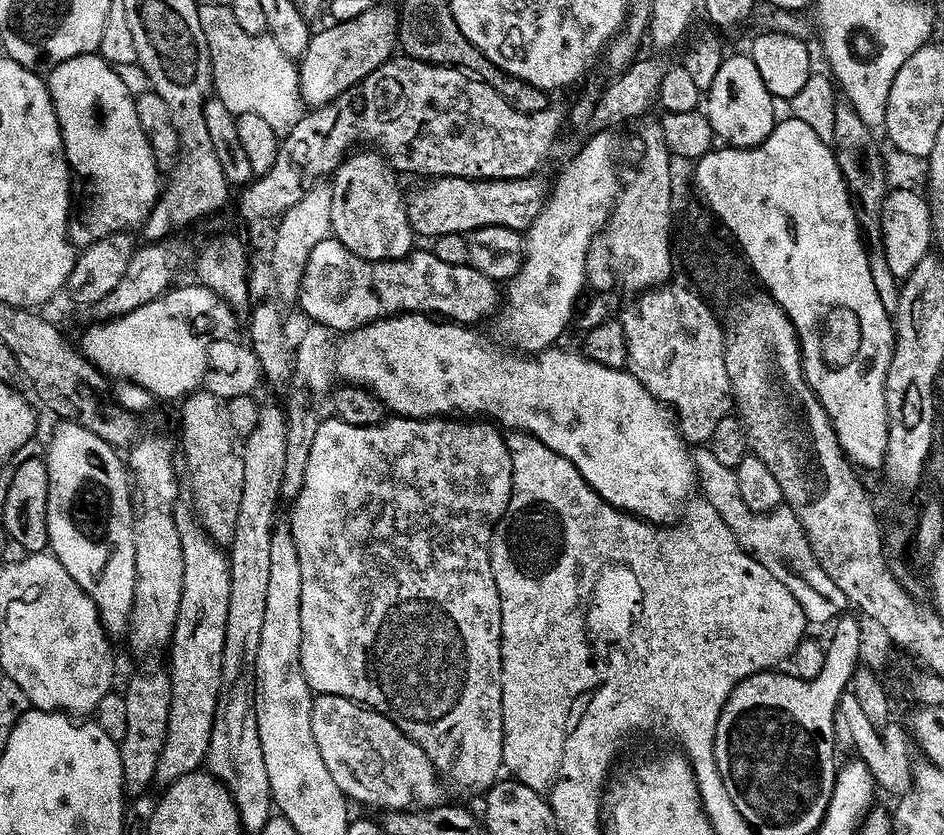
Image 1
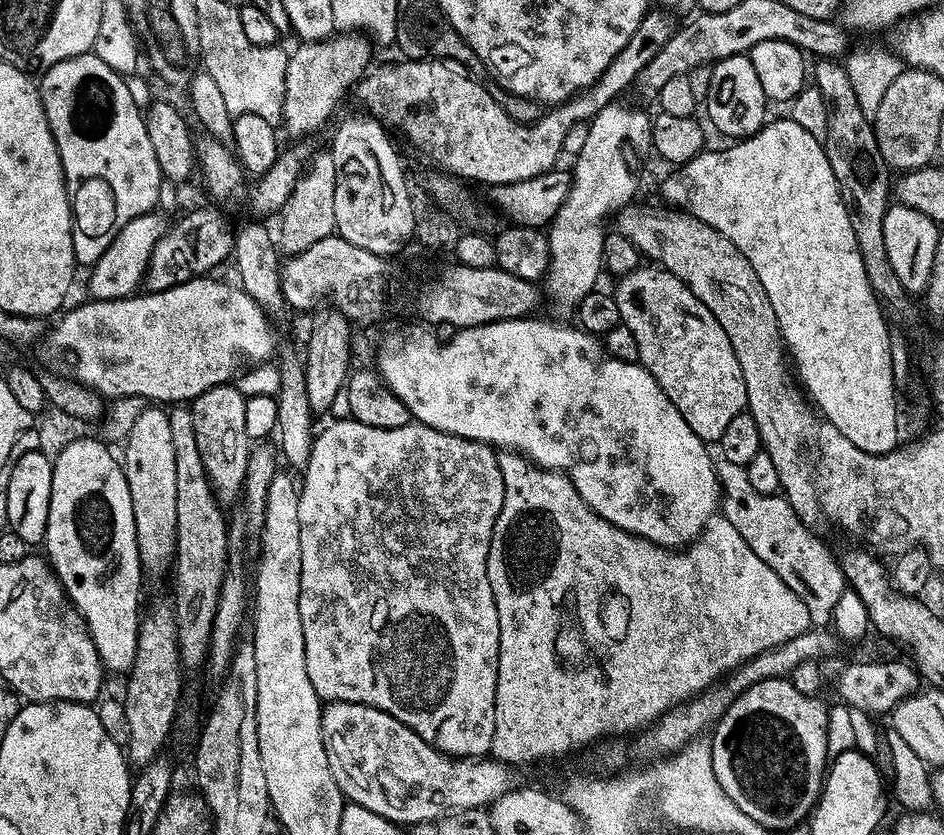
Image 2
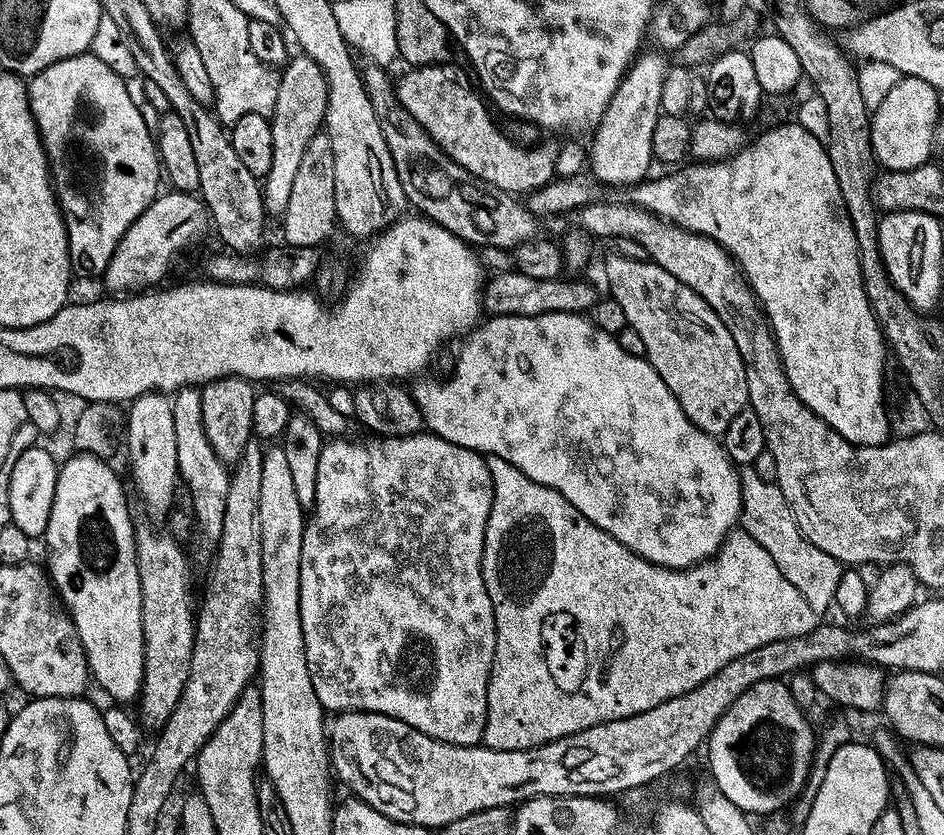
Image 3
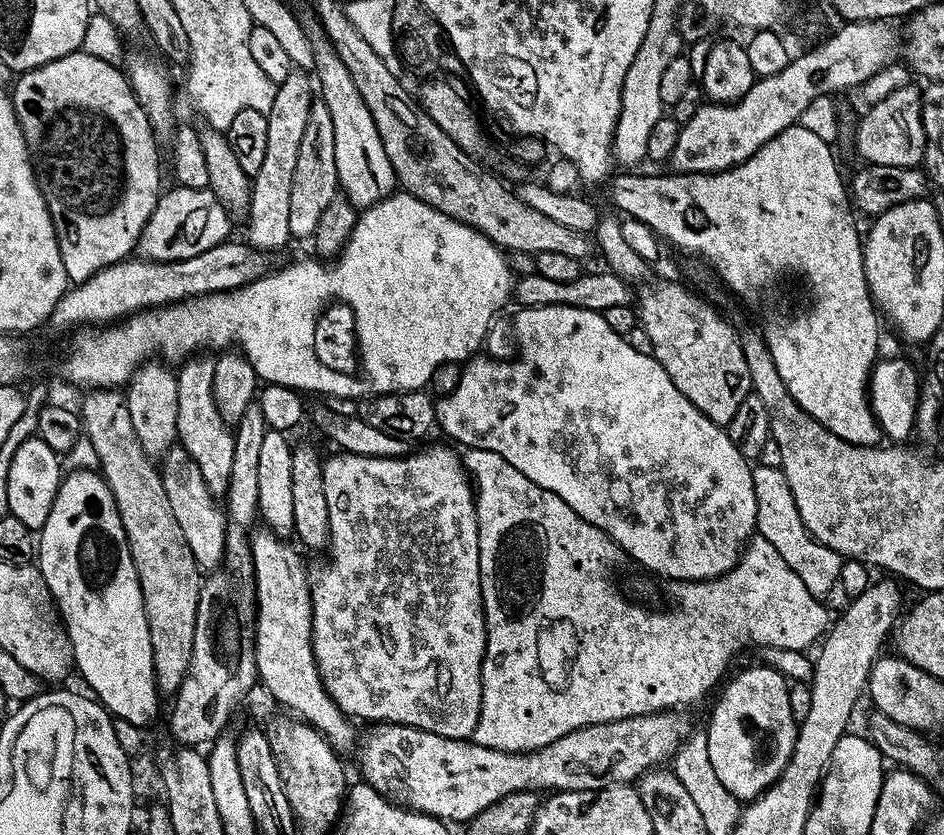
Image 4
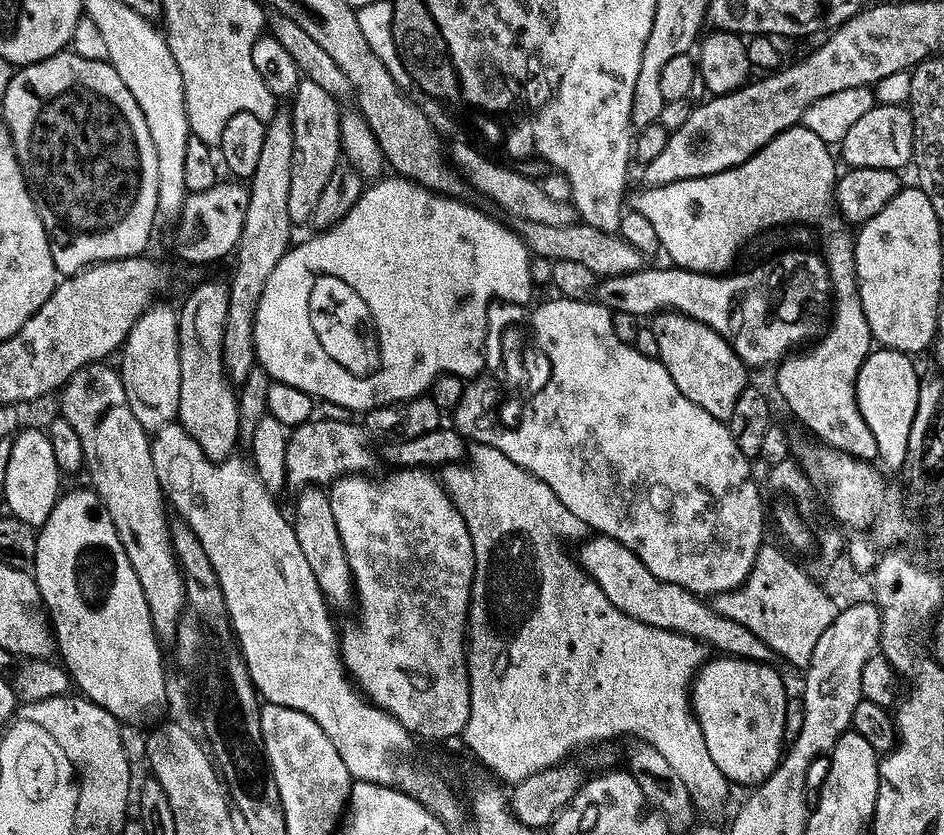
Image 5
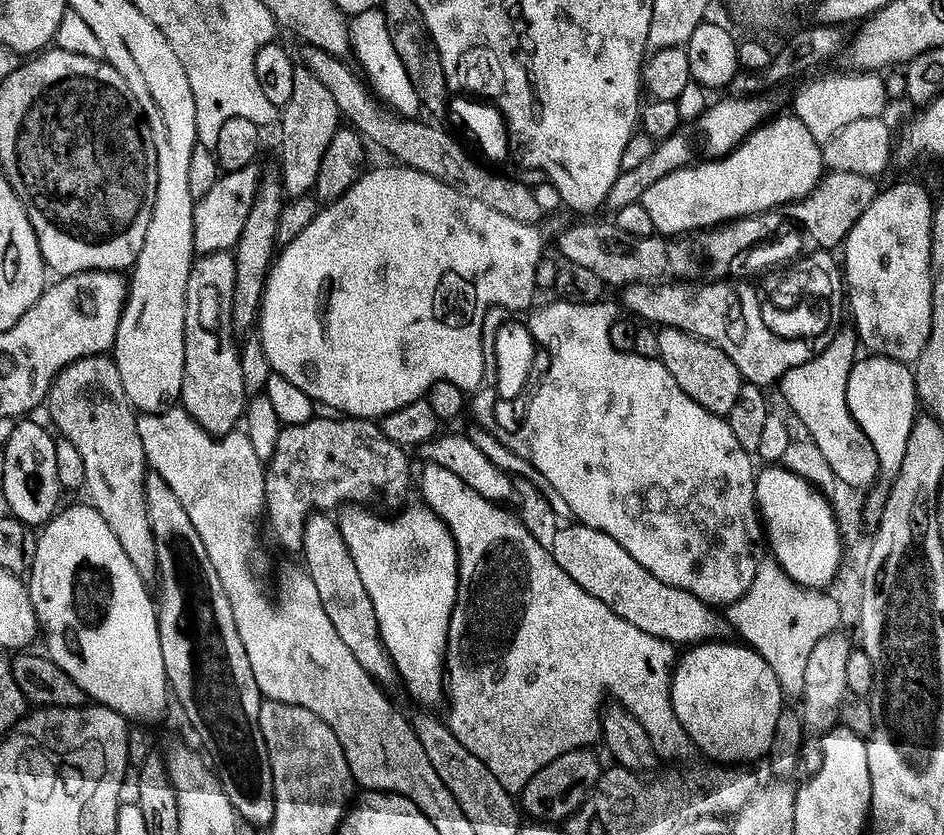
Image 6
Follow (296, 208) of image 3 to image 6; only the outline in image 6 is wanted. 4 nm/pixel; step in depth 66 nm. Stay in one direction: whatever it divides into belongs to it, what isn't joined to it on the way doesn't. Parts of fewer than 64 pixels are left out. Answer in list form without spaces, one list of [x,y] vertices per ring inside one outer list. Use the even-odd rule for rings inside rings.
[[[297,66],[294,70],[294,91],[290,102],[285,104],[278,116],[280,128],[280,172],[279,179],[289,197],[299,198],[309,195],[318,182],[323,156],[335,132],[342,127],[342,117],[338,102],[330,95],[330,90],[322,86],[309,68]]]

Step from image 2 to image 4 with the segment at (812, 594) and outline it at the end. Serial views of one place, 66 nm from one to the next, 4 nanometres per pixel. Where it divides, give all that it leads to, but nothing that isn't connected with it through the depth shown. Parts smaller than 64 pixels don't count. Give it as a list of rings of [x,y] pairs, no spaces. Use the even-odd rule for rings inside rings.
[[[755,465],[752,477],[754,478],[757,533],[773,543],[778,554],[802,578],[806,588],[815,597],[820,599],[827,597],[829,590],[839,583],[843,557],[836,551],[822,546],[805,530],[797,506],[794,505],[789,483],[786,482],[785,474],[779,467]]]

